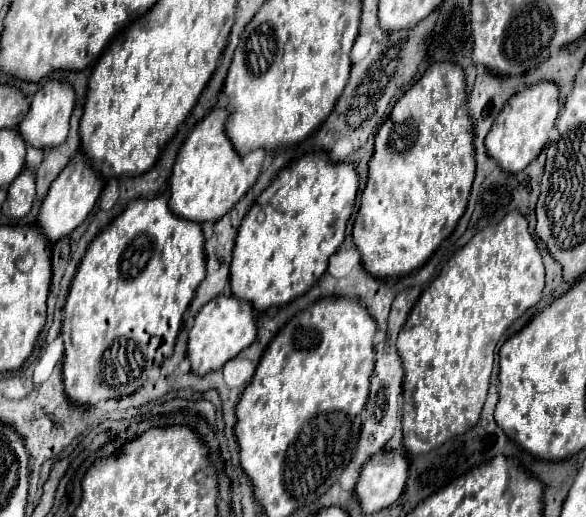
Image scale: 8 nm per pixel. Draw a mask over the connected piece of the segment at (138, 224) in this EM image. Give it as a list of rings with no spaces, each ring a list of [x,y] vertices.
[[[159,195],[155,199],[133,199],[127,203],[125,211],[113,219],[95,239],[93,243],[89,245],[81,265],[79,265],[79,271],[73,279],[73,285],[71,285],[71,291],[69,291],[69,297],[67,297],[67,303],[63,307],[63,329],[61,329],[61,335],[63,335],[63,343],[65,343],[65,359],[63,359],[63,383],[65,383],[65,393],[71,401],[79,403],[79,405],[95,405],[99,401],[107,401],[107,399],[119,399],[123,395],[131,395],[135,393],[147,379],[147,375],[159,367],[165,359],[169,359],[173,355],[173,345],[175,345],[175,339],[177,339],[177,333],[181,329],[181,319],[183,319],[183,313],[185,309],[189,307],[193,295],[195,295],[195,289],[199,287],[199,283],[205,279],[205,253],[203,253],[203,233],[201,233],[201,225],[195,223],[195,221],[187,221],[187,219],[181,219],[177,215],[173,215],[167,207],[167,195]]]

